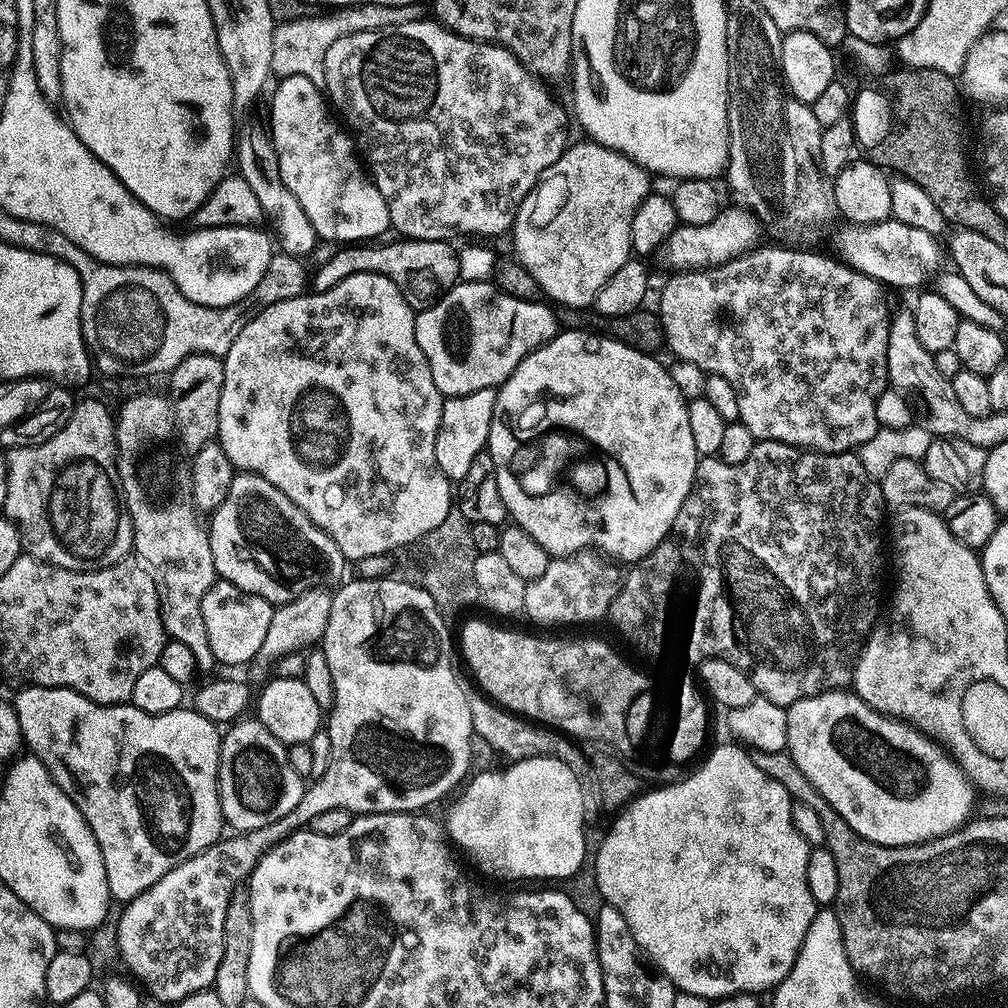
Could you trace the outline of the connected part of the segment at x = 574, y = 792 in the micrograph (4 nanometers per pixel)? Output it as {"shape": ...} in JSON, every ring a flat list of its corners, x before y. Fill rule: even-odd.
{"shape":[[529,756,507,766,501,772,473,775,463,785,464,793,448,808,447,839,488,876,501,876,504,880,570,879,583,866,588,852,588,840,584,837,584,799,574,770,553,756]]}

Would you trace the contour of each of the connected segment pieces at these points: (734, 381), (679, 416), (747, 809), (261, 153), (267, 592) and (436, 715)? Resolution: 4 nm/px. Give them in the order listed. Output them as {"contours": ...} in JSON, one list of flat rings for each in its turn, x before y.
{"contours":[[[757,246,757,247,755,247,755,248,753,248,753,249,752,249,752,251,751,251,751,252,745,252,745,253,744,253,744,255,742,255,742,256,739,256,739,257,738,257,738,258,734,258,734,259,733,259,733,260,731,260,731,261,730,261,730,262,726,262,726,263,725,263,725,264,720,264,720,265,719,265,719,266,718,266,718,267,716,267,716,268,701,268,701,269,699,269,699,270,697,270,697,271,695,271,695,272,677,272,677,273,675,273,675,274,672,274,672,275,669,275,669,276,668,276,668,281,667,281,667,282,666,282,666,286,665,286,665,287,664,287,664,288,663,288,663,289,662,289,662,290,661,290,661,292,659,292,659,294,658,294,658,300,660,300,660,308,659,308,659,307,658,307,658,315,659,315,659,318,660,318,660,321,661,321,661,322,662,322,662,330,663,330,663,331,664,331,664,343,665,343,665,345,666,345,666,348,667,348,667,351,669,351,669,350,670,350,670,351,672,351,672,352,673,352,673,353,672,353,672,354,671,354,671,355,672,355,672,356,673,356,673,357,675,357,675,359,677,359,677,360,685,360,685,361,686,361,686,362,694,362,694,366,698,366,698,367,699,367,699,368,701,368,701,370,703,370,703,371,704,371,704,372,705,372,705,373,706,373,706,374,707,374,707,375,710,375,710,376,721,376,721,377,722,377,722,378,726,378,726,382,730,382,730,386,734,386,734,394,738,394,738,414,739,414,739,415,740,415,740,418,739,418,739,423,742,423,742,424,744,424,744,425,745,425,745,426,746,426,746,430,750,430,750,434,754,434,754,435,755,435,755,436,756,436,756,439,757,439,757,441,762,441,762,440,773,440,773,441,774,441,774,442,782,442,782,443,783,443,783,444,793,444,793,445,794,445,794,446,795,446,795,447,796,447,796,448,806,448,806,449,809,449,809,450,811,450,811,451,814,451,814,452,850,452,850,451,853,451,853,450,858,450,858,449,859,449,859,448,860,448,860,447,862,447,862,445,863,445,863,444,865,444,865,443,866,443,866,442,870,442,870,438,874,438,874,434,875,434,875,433,876,433,876,432,877,432,877,431,878,431,878,430,879,430,879,428,880,428,880,427,881,427,881,426,880,426,880,423,879,423,879,422,878,422,878,414,877,414,877,413,876,413,876,407,877,407,877,406,878,406,878,398,879,398,879,397,880,397,880,395,881,395,881,394,882,394,882,393,883,393,883,392,885,392,885,390,886,390,886,389,887,389,887,388,888,388,888,387,889,387,889,382,888,382,888,367,887,367,887,366,886,366,886,346,887,346,887,345,888,345,888,331,889,331,889,330,890,330,890,326,891,326,891,325,892,325,892,322,891,322,891,319,890,319,890,311,889,311,889,312,888,312,888,300,887,300,887,298,886,298,886,297,884,297,884,292,885,292,885,293,886,293,886,288,885,288,885,285,883,285,883,284,880,284,880,283,879,283,879,282,878,282,878,281,876,281,876,280,875,280,875,279,874,279,874,278,870,278,870,277,869,277,869,276,867,276,867,275,866,275,866,274,862,274,862,273,861,273,861,272,855,272,855,270,854,270,854,269,852,269,852,268,849,268,849,267,848,267,848,265,847,265,847,264,845,264,845,263,843,263,843,262,841,262,841,261,840,261,840,260,839,260,839,259,836,259,836,258,833,258,833,260,831,260,831,258,830,258,830,257,828,257,828,256,819,256,819,254,818,254,818,253,816,253,816,252,799,252,799,250,798,250,798,249,796,249,796,248,763,248,763,246]],[[557,331,554,339,543,344,541,348,535,348,514,369,505,384,500,385,496,393,486,451,494,458,498,494,502,494,502,502,511,523,526,530,526,534,530,534,530,538,534,538,534,542,538,542,538,546,542,546,542,550,546,550,549,557,568,558,576,554,579,548,601,548,606,555,613,556,616,560,635,562,650,554,650,550,654,550,658,542,668,537,674,518,678,518,678,510,682,510,682,502,686,502,696,477,698,457,690,431,688,401,680,393,678,386,674,386,674,378,670,378,668,368,660,365,655,355,634,350,610,336,588,331]],[[736,742,731,743,718,745,712,753,709,751,708,761,693,776,688,776,677,784,668,784,665,788,656,788,653,792,637,795,619,813,621,816,613,822,612,829,605,834,604,841,596,852,596,888,604,895,603,903,618,910,618,914,626,918,626,926,630,926,634,942,638,942,641,952,656,967,663,970,675,988,682,992,698,994,710,1002,730,994,764,994,764,991,767,993,769,990,775,990,784,981,786,974,790,974,806,938,806,932,810,930,810,922,814,922,818,911,806,876,810,845,794,826,792,795,786,790,786,786,782,786,782,782,774,782,770,774,765,774,752,761,752,752,747,747]],[[252,124,248,129,241,131,238,136,238,147,234,152,234,160,240,168,238,175,250,182,250,187,262,202,267,223,272,223,271,231,274,233,275,243,279,251,285,256,307,257,307,252,312,252,318,245,318,237,314,226,310,226,310,218,306,218,306,210,302,210,298,198,286,188,282,182,282,174,278,170,278,154,274,150,271,131,260,124]],[[252,472,233,475,222,506,211,513,210,520,212,528,207,533,217,577,266,598,274,606,290,602,311,588,336,586,345,579,346,561,338,546,266,478]],[[389,578,355,579,352,581,349,579,347,582,341,583,332,592,330,622,326,622,326,634,322,641,322,651,326,662,330,666,330,674,334,678,334,698,332,699,332,707,326,716,326,731,330,734,330,762,326,766,326,774,322,774,320,780,312,780,305,787,298,806,294,806,294,810,290,810,290,814,282,814,282,818,278,818,266,826,258,826,258,830,228,834,232,836,225,835,206,850,199,852,197,856,192,856,189,860,183,860,181,864,174,866,174,870,170,870,162,878,158,878,158,882,154,882,154,886,150,886,145,892,138,894,133,900,127,901,123,905,124,913,121,914,120,921,116,924,116,944,120,947,120,956,124,959,125,966,133,972,131,975,134,977,135,983,145,993,148,991,154,999,161,1000,164,1004,179,1005,180,1001,185,1000,190,994,203,992,213,987,218,964,222,961,223,927,227,907,230,906,232,896,251,876,254,866,258,866,261,858,275,844,282,842,290,834,307,829,312,820,318,818,318,814,323,814,326,810,350,810,354,814,363,814,365,816,386,814,387,812,411,812,416,814,421,810,428,810,424,808,430,807,435,800,442,799,456,783,459,785,469,775,468,767,472,764,474,733,470,722,470,710,466,710,465,685,460,684,455,670,452,669,452,642,454,646,454,640,453,637,451,640,444,633,444,627,446,627,444,617,440,616,439,610,435,608,434,600,430,598,430,594,419,583,407,584,404,580,388,580]]]}

